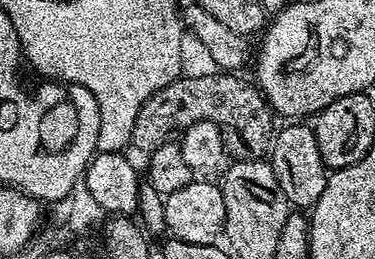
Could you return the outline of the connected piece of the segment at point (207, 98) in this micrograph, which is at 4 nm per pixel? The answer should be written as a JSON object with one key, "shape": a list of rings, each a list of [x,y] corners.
{"shape":[[[211,72],[178,77],[161,87],[144,102],[133,126],[131,147],[149,154],[169,141],[176,128],[185,130],[200,121],[210,121],[222,130],[226,151],[235,159],[255,159],[265,155],[276,130],[276,116],[266,97],[248,78],[235,73]]]}

